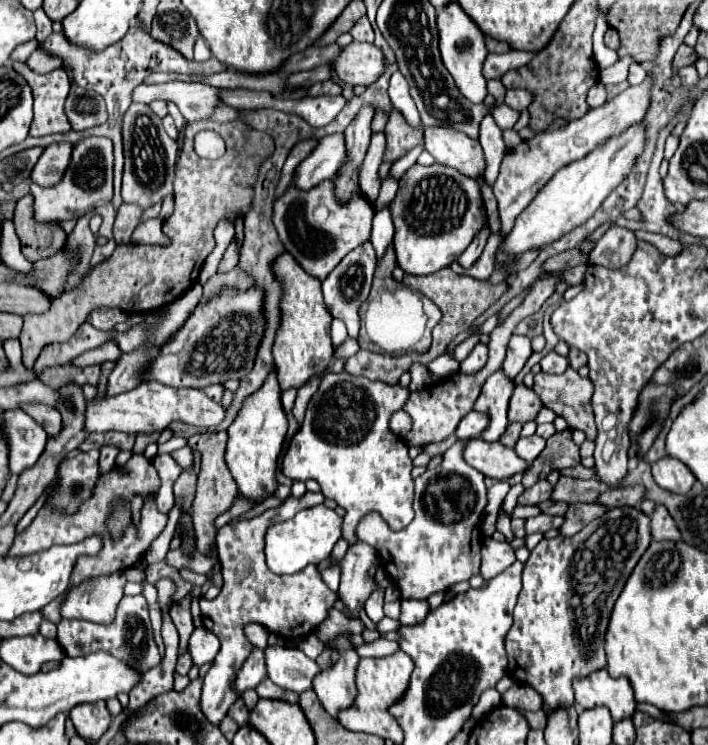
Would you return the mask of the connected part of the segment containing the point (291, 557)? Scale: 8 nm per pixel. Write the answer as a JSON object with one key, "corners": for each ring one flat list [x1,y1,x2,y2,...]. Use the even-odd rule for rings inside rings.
{"corners":[[318,505,314,509,300,511,294,519,272,525,266,533,266,563,272,573,292,575,308,565,318,565,326,561,334,545,342,539,342,517,336,511]]}

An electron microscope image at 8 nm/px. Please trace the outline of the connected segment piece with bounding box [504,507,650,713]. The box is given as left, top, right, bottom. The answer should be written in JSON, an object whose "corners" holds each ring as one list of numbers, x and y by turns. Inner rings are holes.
{"corners":[[638,507,610,509,604,517,586,525,572,537,558,535,554,539,542,539,530,553,530,559,522,571,522,591,514,609,514,625,506,633,508,675,530,685,542,697,542,711,552,713,556,709,568,709,574,705,572,681,584,679,592,671,606,667,604,635,610,621,614,601,618,599,624,583,628,581,638,559,650,545,650,519],[592,539,592,553,584,555,586,543]]}

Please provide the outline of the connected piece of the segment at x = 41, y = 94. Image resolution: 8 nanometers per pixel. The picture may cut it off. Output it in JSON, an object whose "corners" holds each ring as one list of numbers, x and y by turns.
{"corners":[[14,61,14,71,20,73,34,95,34,121,30,125,32,137,42,137,50,133,66,133,70,131,68,117,64,113,64,103,70,91,70,81,64,69,56,69,52,73,40,75,34,73,26,63]]}

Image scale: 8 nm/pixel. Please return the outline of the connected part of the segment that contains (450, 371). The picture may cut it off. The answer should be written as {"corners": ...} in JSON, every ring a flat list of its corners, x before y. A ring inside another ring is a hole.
{"corners":[[444,353,444,355,436,357,434,361,430,361,426,365,426,369,432,375,454,375,458,371,458,363,452,359,452,353]]}

